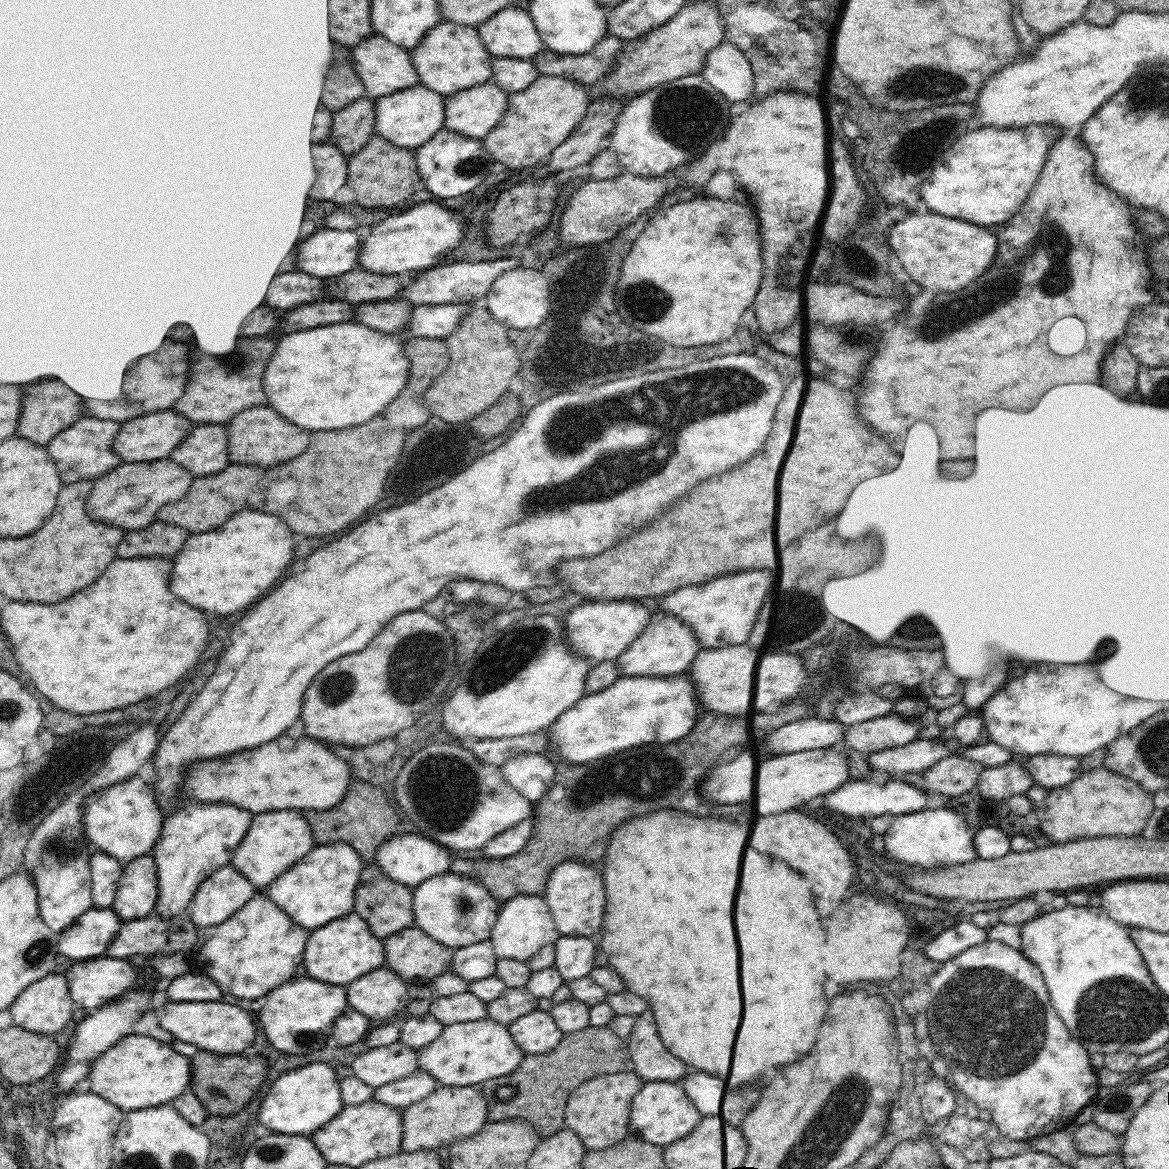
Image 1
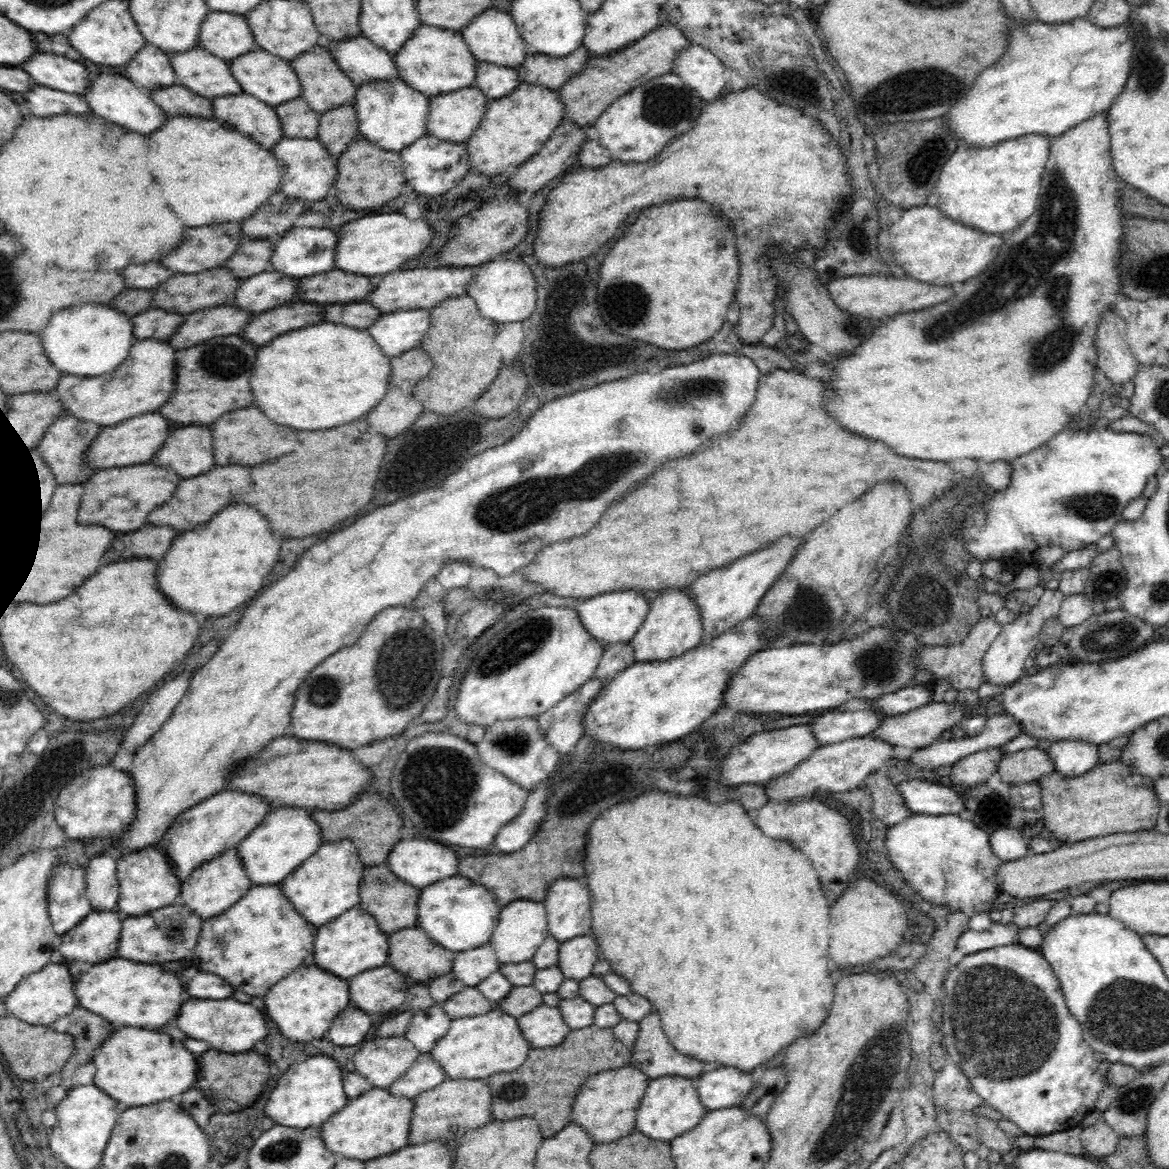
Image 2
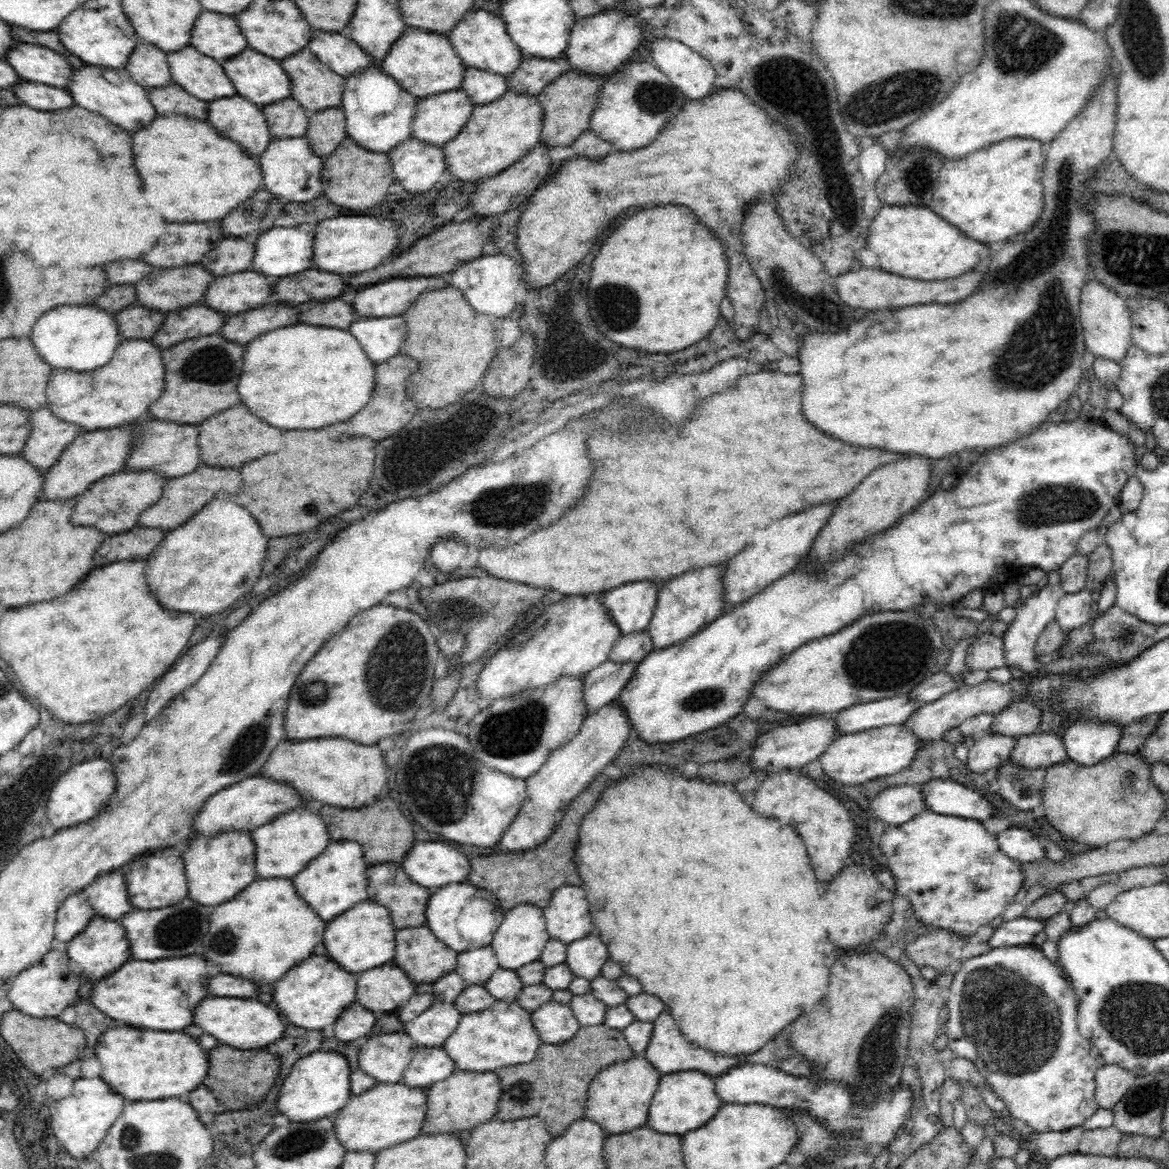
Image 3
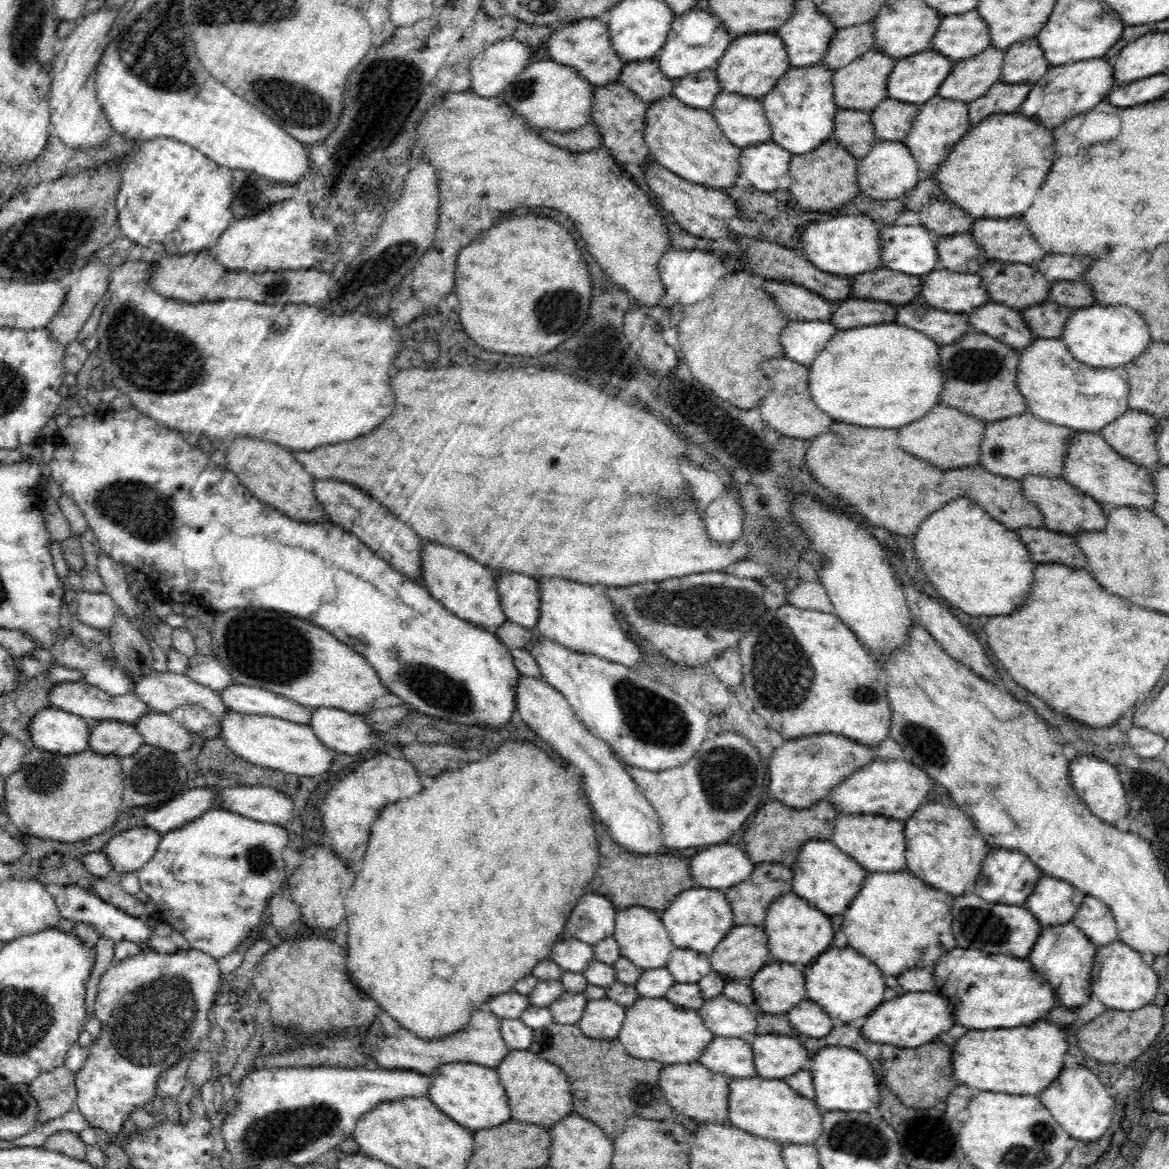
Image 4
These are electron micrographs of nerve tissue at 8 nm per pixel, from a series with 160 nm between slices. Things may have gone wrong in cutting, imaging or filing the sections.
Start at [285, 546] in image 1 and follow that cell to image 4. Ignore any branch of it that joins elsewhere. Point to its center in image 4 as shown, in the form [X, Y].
[978, 566]

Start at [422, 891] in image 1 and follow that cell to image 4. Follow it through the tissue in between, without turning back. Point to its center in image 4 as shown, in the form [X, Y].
[697, 919]

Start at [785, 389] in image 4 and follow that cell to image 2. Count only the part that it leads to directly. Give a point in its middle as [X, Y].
[392, 417]

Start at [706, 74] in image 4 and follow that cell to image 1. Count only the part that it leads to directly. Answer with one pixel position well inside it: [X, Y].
[513, 75]

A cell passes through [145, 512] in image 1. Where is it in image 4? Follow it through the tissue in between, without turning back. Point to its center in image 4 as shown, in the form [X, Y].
[1064, 510]

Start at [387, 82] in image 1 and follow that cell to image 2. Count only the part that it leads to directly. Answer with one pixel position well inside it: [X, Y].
[365, 63]

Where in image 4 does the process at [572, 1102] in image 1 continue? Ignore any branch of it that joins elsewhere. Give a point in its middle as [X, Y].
[539, 1094]

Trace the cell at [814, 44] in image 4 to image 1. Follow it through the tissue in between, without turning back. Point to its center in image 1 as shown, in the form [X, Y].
[403, 17]

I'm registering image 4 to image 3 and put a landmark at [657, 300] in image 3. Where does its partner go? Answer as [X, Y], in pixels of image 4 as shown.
[511, 300]

